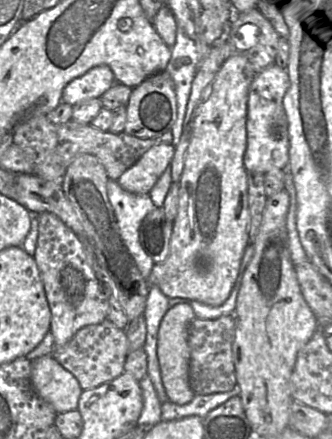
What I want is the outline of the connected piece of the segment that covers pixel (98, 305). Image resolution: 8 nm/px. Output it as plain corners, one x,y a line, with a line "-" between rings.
42,212
38,218
38,238
33,258
38,266
48,305
51,311
50,332
56,346
66,344
82,327
98,324
108,317
108,301
92,267
89,265
80,238
50,212

